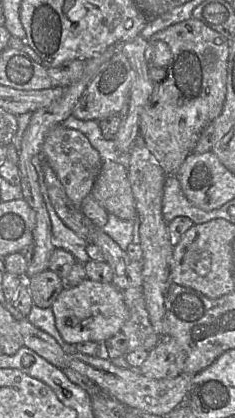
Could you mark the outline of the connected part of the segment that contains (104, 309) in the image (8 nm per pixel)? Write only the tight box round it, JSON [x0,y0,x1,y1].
[51,279,128,344]

